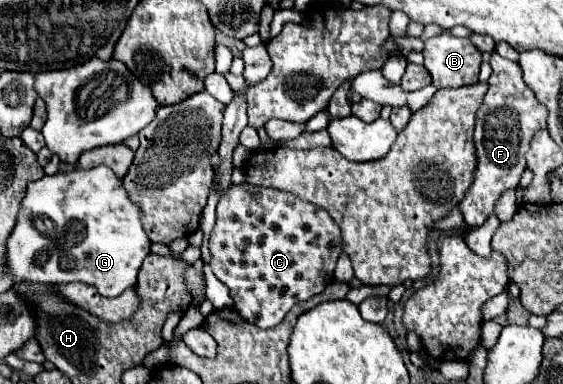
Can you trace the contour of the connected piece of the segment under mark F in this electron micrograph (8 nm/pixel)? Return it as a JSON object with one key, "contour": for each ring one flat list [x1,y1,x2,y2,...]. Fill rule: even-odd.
{"contour":[[492,53,490,59,492,75,488,79,488,93,484,103,476,113,474,143,478,155,478,167,474,173,474,183,466,197,458,205,464,213,464,221,470,227,480,227,494,211,494,203,506,189,516,189,520,175,526,169,526,151,530,149,530,139,542,127,546,127,546,109,534,97,534,91,522,81,522,69,518,63]]}

